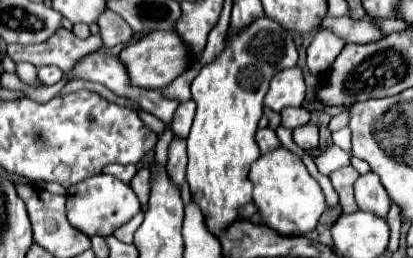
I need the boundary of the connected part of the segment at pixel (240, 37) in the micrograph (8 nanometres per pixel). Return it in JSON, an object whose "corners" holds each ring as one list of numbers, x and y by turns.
{"corners":[[259,17,241,31,227,33,227,43,221,55,217,55,215,61,211,61,209,65,203,65,203,69,191,83,191,93,193,93,193,101,197,103,197,113,193,119,191,133,187,137,187,157,189,157,187,183,191,187,193,201,199,203,205,215,207,229,213,235,219,235,229,223,233,223,237,219,237,209,251,201,253,185,247,173,251,163,257,161,257,157,261,157,261,151,255,141,257,123,263,117,261,101,269,91,269,81,273,79,273,75,279,73,281,69,289,69,295,65,297,65,297,49,293,43,293,35,287,29,283,29,277,21,269,17]]}

